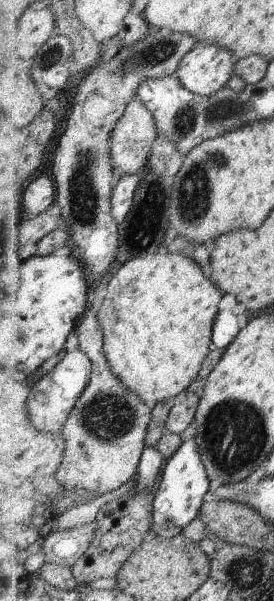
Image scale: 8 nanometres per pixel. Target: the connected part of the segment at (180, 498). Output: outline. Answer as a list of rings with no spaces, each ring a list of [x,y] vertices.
[[[197,436],[185,441],[178,454],[175,454],[165,468],[163,481],[157,493],[155,502],[155,528],[158,536],[175,538],[180,536],[197,518],[202,515],[201,510],[205,505],[205,496],[211,490],[211,476],[205,466],[199,440]]]

